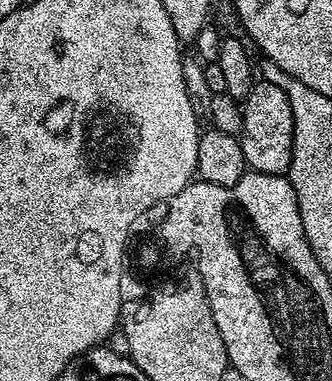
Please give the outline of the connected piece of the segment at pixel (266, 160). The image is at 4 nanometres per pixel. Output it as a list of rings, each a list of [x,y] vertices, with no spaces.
[[[254,82],[243,100],[243,125],[239,136],[246,168],[259,173],[285,175],[293,156],[294,133],[295,121],[291,117],[291,101],[287,101],[287,93],[283,93],[279,85]]]

